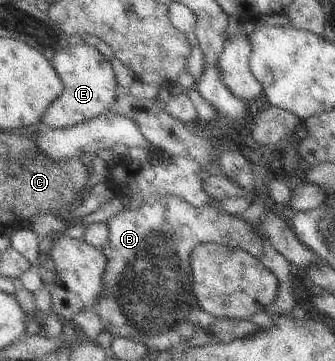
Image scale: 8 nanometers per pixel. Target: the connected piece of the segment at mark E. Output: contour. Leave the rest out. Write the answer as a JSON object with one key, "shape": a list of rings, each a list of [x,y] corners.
{"shape":[[[72,40],[66,50],[54,55],[51,63],[62,79],[63,91],[46,109],[41,128],[62,129],[88,122],[108,112],[117,99],[112,64],[94,45]]]}

